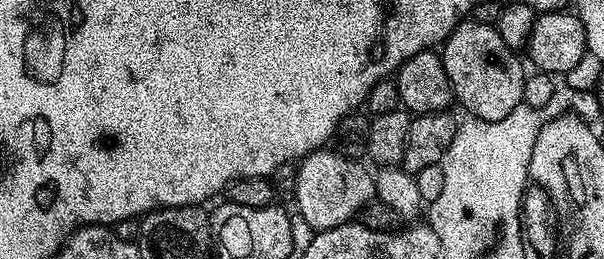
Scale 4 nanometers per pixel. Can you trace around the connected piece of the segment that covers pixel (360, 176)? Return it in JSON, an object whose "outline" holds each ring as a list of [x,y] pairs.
{"outline":[[[339,150],[312,151],[299,160],[296,167],[296,208],[315,232],[334,229],[343,223],[351,223],[368,202],[376,199],[376,181],[373,172],[363,167],[363,162],[349,159]]]}

